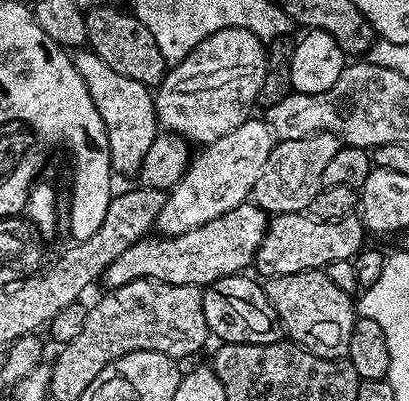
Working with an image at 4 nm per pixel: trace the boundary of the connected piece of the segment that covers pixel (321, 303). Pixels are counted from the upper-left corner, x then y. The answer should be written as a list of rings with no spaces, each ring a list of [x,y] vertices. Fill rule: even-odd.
[[[323,270],[268,277],[264,285],[267,298],[281,320],[284,335],[316,356],[336,360],[346,355],[351,342],[355,304]]]

